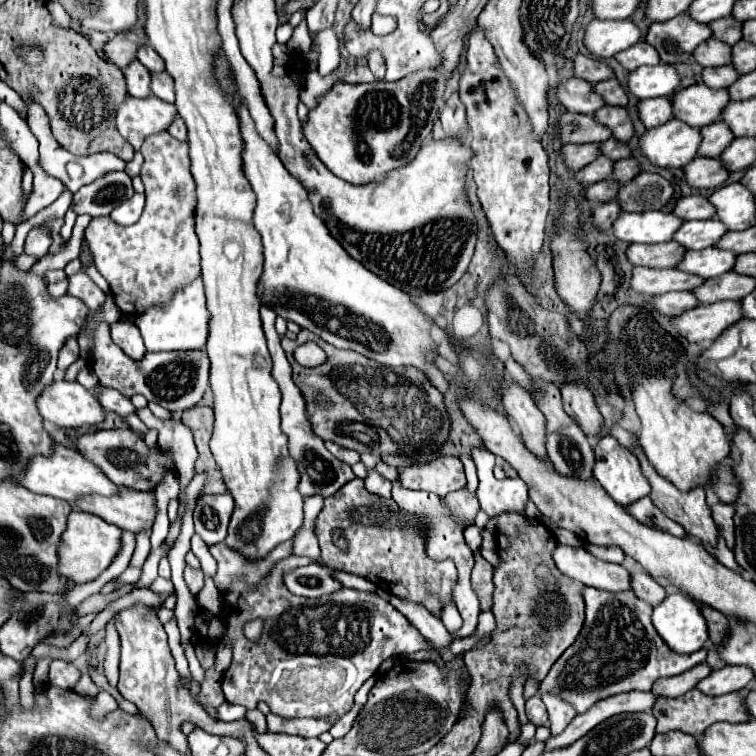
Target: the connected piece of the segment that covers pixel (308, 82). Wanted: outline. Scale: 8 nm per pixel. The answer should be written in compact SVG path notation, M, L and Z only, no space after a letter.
M316 70L306 72L306 74L304 74L304 80L302 80L302 86L300 86L300 100L302 100L308 108L312 108L314 102L316 102L316 98L322 96L328 88L332 88L332 84L334 84L336 80L338 80L336 72L332 72L332 74L328 74L328 76L320 76Z

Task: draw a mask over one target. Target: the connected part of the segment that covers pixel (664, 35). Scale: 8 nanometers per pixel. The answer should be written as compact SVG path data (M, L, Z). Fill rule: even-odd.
M680 14L666 22L654 22L648 30L646 42L658 50L662 62L678 64L692 62L696 46L708 38L712 38L708 24L696 22L690 14Z

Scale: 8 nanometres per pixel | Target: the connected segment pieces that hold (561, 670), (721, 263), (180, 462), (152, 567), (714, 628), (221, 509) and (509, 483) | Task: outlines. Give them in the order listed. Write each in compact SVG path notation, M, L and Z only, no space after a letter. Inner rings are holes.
M598 588L582 590L586 602L586 620L576 642L556 660L540 684L542 690L562 694L582 714L596 702L632 690L650 690L654 680L676 676L704 662L706 648L694 654L670 654L670 648L658 638L650 622L652 606L640 600L632 590L608 592Z
M712 246L706 250L688 250L686 258L676 268L698 274L702 278L714 278L730 272L736 264L736 258L738 254L734 254L732 250L720 250Z
M148 408L138 410L138 416L148 428L158 430L158 446L162 450L170 450L172 460L178 470L178 478L180 478L180 498L182 498L188 482L192 480L194 462L198 458L198 452L192 440L192 432L182 422L156 418Z
M164 542L164 544L160 544L160 546L150 554L150 560L148 560L148 564L142 568L142 576L140 576L140 580L134 584L134 588L150 588L150 584L158 578L158 562L160 562L160 558L164 558L164 554L168 554L172 548L174 548L174 544L168 544L168 546L166 546L166 542Z
M700 604L700 612L702 616L706 618L706 624L708 624L708 636L710 636L710 642L714 646L718 646L718 642L722 642L722 630L726 630L726 616L706 604Z
M228 492L222 496L198 498L194 510L194 526L196 526L196 534L200 534L208 546L218 544L226 538L232 508L234 508L234 500Z
M472 448L472 460L478 468L480 486L476 496L480 508L488 516L500 516L504 512L524 512L528 502L528 488L520 478L496 480L490 465L495 463L495 455L484 448Z

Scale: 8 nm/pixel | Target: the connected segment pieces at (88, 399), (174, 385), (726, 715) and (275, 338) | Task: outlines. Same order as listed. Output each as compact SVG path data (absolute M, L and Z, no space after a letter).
M54 380L36 400L38 412L44 420L62 426L62 428L80 428L94 426L102 422L102 406L78 382Z
M108 324L98 326L94 340L96 340L96 346L92 352L92 358L94 358L92 368L100 378L100 384L116 388L126 398L132 398L134 394L142 394L146 400L154 400L166 410L184 412L186 408L196 406L204 398L206 390L210 388L208 384L210 360L206 350L156 352L156 354L146 354L142 360L134 362L112 342Z
M694 688L680 698L658 698L654 702L654 708L652 708L652 714L658 720L656 732L664 734L664 732L670 732L670 730L680 730L680 732L686 732L686 734L698 738L700 732L706 730L706 726L710 726L714 722L722 722L722 720L724 722L744 722L744 720L750 718L746 714L746 710L742 710L742 694L746 694L746 690L750 690L750 688L712 698L712 696L706 696L706 694L702 694L700 690Z
M262 306L262 308L260 308L260 314L262 314L264 334L266 334L266 340L268 340L268 350L270 350L272 360L274 360L274 370L272 370L272 374L274 374L274 378L276 378L280 390L282 390L282 406L280 406L282 432L284 432L284 434L288 436L288 440L290 440L290 454L292 454L294 460L298 462L298 470L300 470L300 474L302 474L300 492L302 492L304 496L312 496L312 494L332 496L332 494L336 494L346 482L354 480L356 474L352 472L350 466L346 466L344 462L340 462L338 458L334 458L334 456L326 450L322 438L318 438L318 436L312 432L310 422L308 422L308 418L306 418L306 414L304 414L304 398L302 398L300 390L294 386L294 382L292 382L292 378L290 378L290 376L292 376L292 368L290 368L290 364L288 364L288 360L286 360L286 354L284 354L284 350L282 350L282 346L280 346L280 336L278 336L278 332L274 330L276 314L274 314L274 310L270 310L268 306Z

